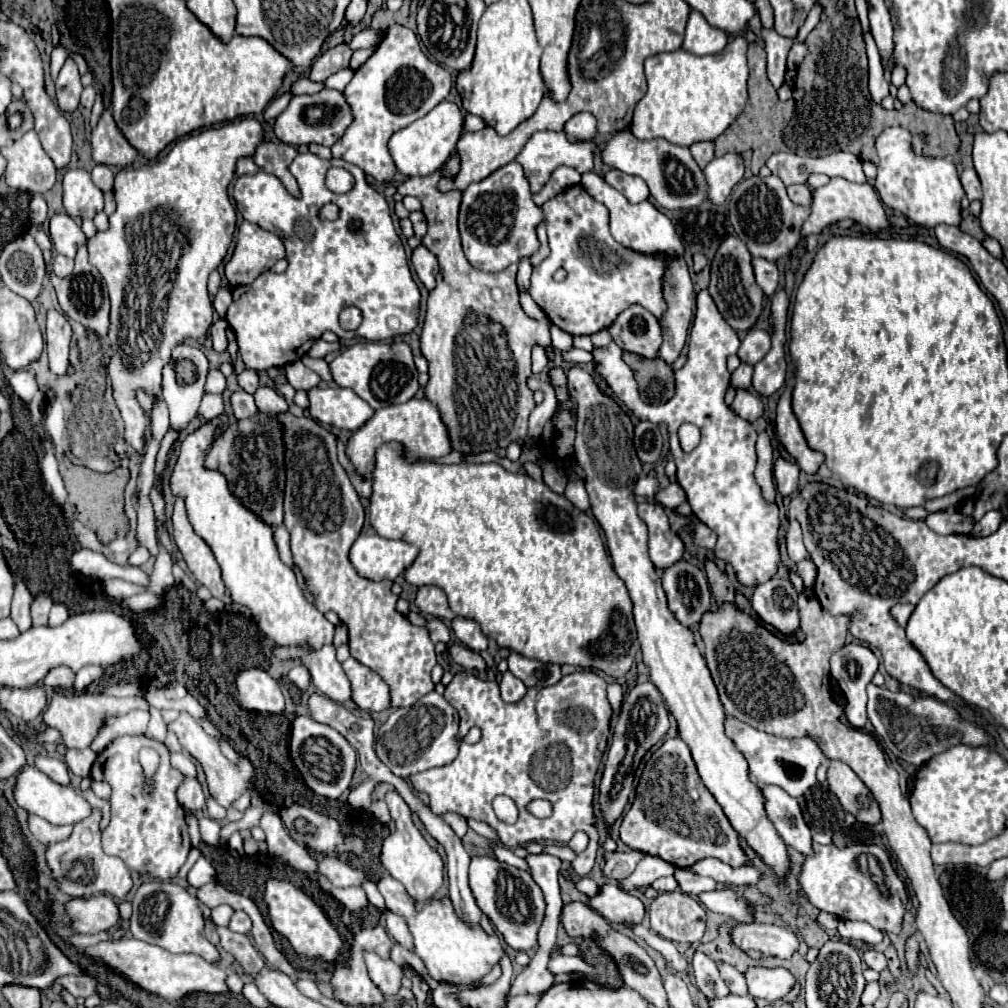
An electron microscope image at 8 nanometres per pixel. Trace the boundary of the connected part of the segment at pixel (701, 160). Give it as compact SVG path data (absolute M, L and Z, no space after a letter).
M699 141L699 143L693 143L689 149L697 161L697 165L703 169L711 159L713 159L713 141Z

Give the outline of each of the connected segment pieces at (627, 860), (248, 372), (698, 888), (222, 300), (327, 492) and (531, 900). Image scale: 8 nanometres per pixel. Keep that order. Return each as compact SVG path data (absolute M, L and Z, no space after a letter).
M615 851L615 853L607 859L607 863L605 863L605 867L603 867L603 873L605 873L605 877L609 877L609 879L613 879L613 881L621 881L621 879L625 879L625 877L629 877L629 875L633 873L635 865L637 865L643 857L645 857L643 851L627 851L627 853Z
M243 369L239 375L237 375L237 383L241 385L241 389L253 393L259 385L259 373L253 371L253 369Z
M677 869L675 871L675 877L679 881L679 887L681 891L689 893L689 895L699 895L703 891L713 891L717 887L717 883L711 879L711 877L701 877L701 875L695 875L693 871L685 871L685 869Z
M221 287L219 289L219 293L215 295L215 311L219 313L219 317L225 317L225 311L227 311L227 307L231 305L231 289L229 287Z
M279 413L277 417L285 429L285 471L287 471L285 527L291 533L293 561L299 565L305 577L305 585L315 597L315 607L325 607L325 611L335 611L341 617L341 621L349 627L351 655L359 663L379 673L389 683L393 707L409 707L435 688L434 683L431 683L431 669L437 664L435 645L429 639L425 627L415 627L407 621L405 615L397 613L395 603L399 597L391 593L393 581L383 579L375 583L363 579L357 575L357 571L349 561L349 549L353 541L359 537L363 527L363 505L345 469L337 461L337 449L335 449L337 435L323 429L311 417L293 417L291 413Z
M471 857L469 885L483 913L489 915L497 933L501 933L515 951L529 951L537 947L537 933L545 917L545 899L541 887L533 877L517 867L497 861L495 857Z

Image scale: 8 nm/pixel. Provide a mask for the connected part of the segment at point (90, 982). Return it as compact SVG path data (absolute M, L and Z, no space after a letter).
M69 975L69 977L61 977L61 981L57 981L59 985L63 985L71 995L75 997L83 997L87 999L89 995L95 995L97 993L97 985L99 981L93 977L93 975Z

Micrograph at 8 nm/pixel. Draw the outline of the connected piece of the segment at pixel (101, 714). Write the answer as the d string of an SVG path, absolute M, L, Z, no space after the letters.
M57 693L51 703L47 705L45 713L43 713L43 721L47 727L55 727L61 731L63 737L63 745L65 747L77 747L77 749L85 749L91 745L91 741L97 737L97 733L101 731L103 719L113 715L125 715L133 709L143 709L149 711L149 703L143 697L107 697L107 695L61 695Z

